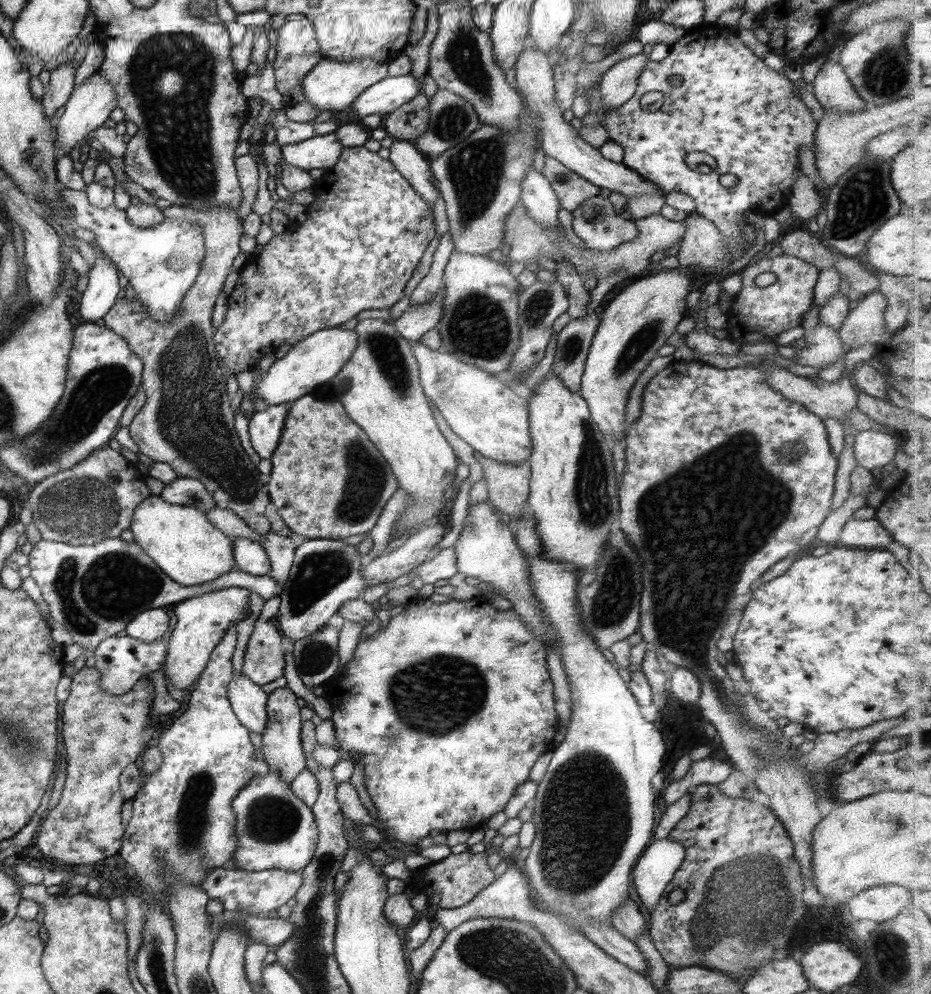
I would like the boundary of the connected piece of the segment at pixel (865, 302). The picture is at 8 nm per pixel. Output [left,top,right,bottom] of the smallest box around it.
[837,290,893,349]

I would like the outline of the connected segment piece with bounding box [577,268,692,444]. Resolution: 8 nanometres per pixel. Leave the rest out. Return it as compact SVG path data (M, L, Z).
M680 268L659 271L653 276L634 281L617 294L600 316L595 329L590 349L580 378L580 390L577 392L586 402L590 419L598 426L605 438L625 440L624 408L629 389L635 379L644 371L652 358L656 357L657 349L668 340L675 331L675 326L687 314L686 298L691 289L691 272L681 272Z

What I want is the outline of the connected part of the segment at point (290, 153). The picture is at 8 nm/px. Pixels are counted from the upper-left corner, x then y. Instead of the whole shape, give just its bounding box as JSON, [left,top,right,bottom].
[280,132,343,172]

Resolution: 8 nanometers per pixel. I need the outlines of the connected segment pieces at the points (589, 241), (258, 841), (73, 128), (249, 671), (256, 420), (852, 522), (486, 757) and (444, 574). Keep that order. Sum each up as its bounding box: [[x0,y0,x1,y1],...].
[[571,195,637,251],[230,768,318,872],[53,73,117,153],[240,593,283,686],[248,403,287,459],[839,518,891,550],[323,595,560,844],[413,546,457,585]]

